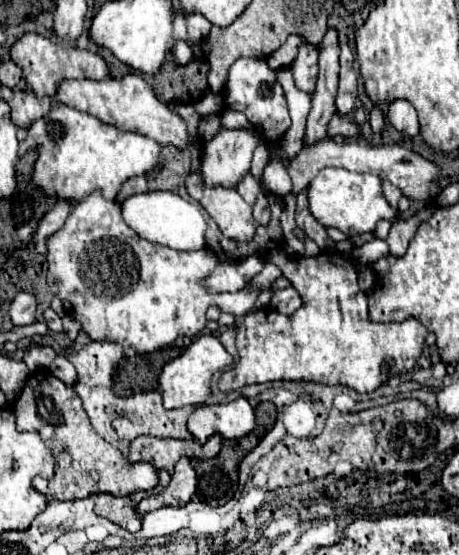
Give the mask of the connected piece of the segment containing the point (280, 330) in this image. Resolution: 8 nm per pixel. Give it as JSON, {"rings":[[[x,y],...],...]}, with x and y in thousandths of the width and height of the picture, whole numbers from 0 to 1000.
{"rings":[[[590,450],[582,465],[590,472],[599,472],[617,486],[617,497],[625,497],[634,505],[634,512],[651,523],[651,530],[660,533],[660,551],[647,562],[638,562],[634,569],[617,569],[617,566],[599,562],[599,559],[551,559],[551,562],[534,566],[529,609],[516,620],[521,652],[516,652],[516,659],[508,667],[481,674],[481,681],[477,681],[477,703],[481,706],[503,706],[503,703],[516,703],[516,699],[538,695],[538,692],[569,692],[569,688],[599,688],[599,685],[664,685],[664,688],[695,688],[695,692],[747,692],[747,695],[760,695],[760,699],[769,699],[778,706],[813,706],[817,699],[839,692],[852,677],[891,670],[904,659],[904,652],[917,645],[922,620],[926,620],[926,609],[935,602],[930,591],[904,573],[887,573],[878,580],[847,580],[847,584],[830,584],[830,580],[804,577],[800,573],[800,533],[778,512],[778,479],[773,479],[773,472],[765,465],[756,465],[756,461],[712,461],[712,458],[695,458],[695,461],[682,461],[682,465],[660,465],[660,461],[630,465],[630,461],[617,458],[617,450]]]}

